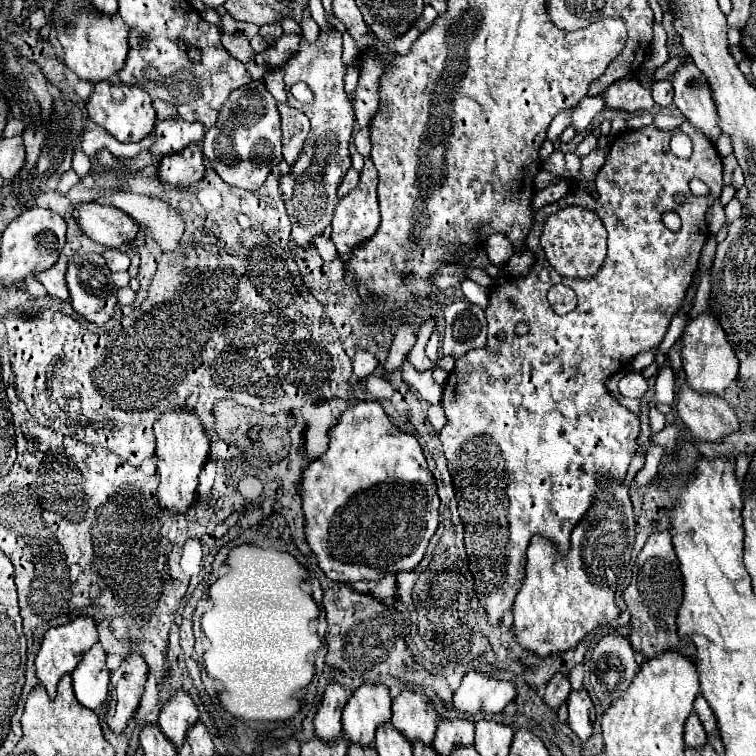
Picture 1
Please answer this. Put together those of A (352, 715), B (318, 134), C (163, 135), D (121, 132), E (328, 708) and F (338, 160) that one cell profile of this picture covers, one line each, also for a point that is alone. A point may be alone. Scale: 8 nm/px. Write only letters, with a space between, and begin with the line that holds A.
A
B F
C
D
E

